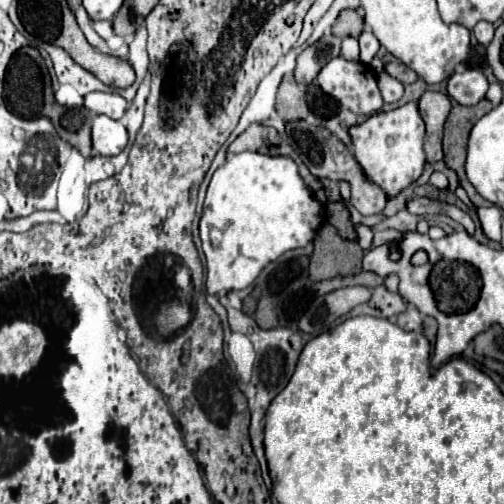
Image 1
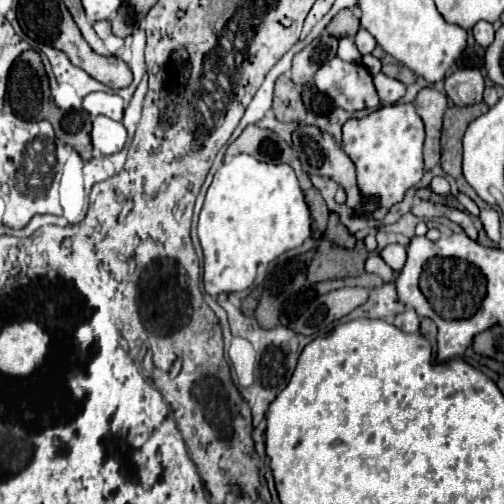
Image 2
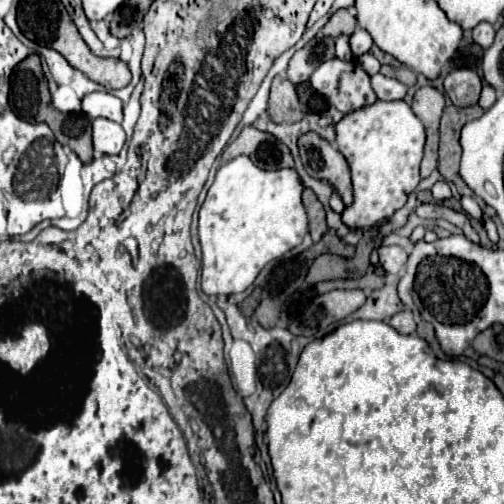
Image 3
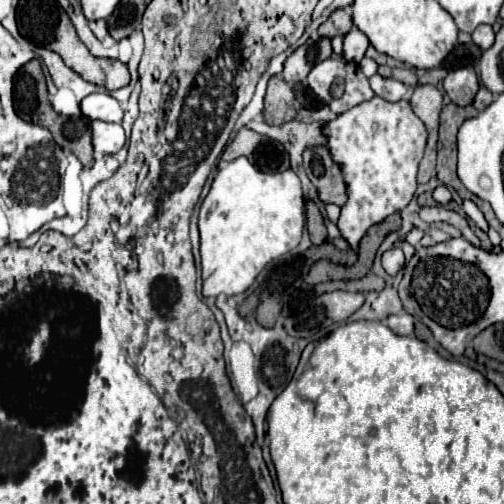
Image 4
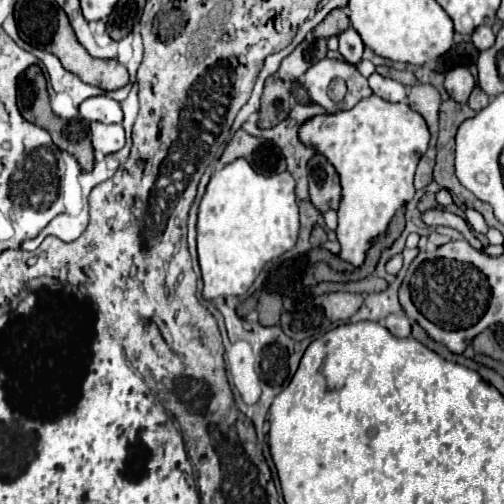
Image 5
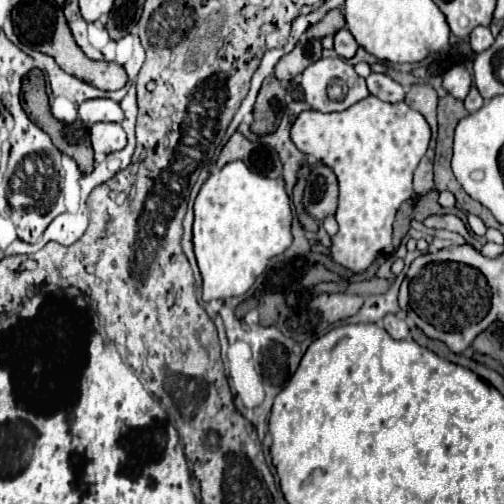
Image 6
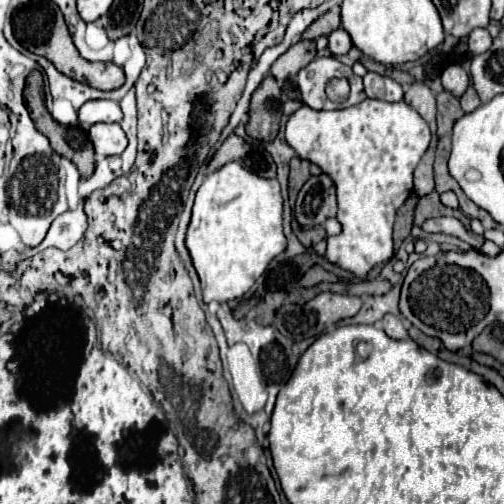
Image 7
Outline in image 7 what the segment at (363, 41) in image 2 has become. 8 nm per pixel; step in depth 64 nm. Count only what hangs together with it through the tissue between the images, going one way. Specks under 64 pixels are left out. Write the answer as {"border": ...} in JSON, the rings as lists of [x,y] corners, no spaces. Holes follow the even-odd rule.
{"border":[[[342,28],[334,30],[334,32],[328,36],[328,50],[330,50],[334,56],[346,54],[350,48],[352,48],[350,36],[348,36],[348,34],[346,34]]]}

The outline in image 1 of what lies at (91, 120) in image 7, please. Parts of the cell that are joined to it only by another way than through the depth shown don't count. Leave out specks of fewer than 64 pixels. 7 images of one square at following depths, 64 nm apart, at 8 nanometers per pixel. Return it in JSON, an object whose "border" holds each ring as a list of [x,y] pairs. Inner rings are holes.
{"border":[[[90,92],[88,96],[84,96],[84,106],[92,114],[104,114],[114,120],[120,120],[126,112],[128,102],[116,92]]]}

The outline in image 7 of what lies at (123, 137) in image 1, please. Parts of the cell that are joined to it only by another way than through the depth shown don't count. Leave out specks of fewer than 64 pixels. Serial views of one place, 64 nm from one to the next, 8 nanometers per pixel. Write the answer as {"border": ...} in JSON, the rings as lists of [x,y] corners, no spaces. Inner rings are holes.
{"border":[[[92,124],[90,140],[98,156],[122,154],[128,144],[128,138],[120,124]]]}

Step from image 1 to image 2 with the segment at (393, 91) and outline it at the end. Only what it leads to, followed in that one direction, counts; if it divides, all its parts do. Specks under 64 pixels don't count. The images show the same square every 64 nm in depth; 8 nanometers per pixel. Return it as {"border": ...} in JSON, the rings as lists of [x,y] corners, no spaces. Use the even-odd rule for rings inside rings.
{"border":[[[374,74],[374,86],[376,86],[376,92],[382,100],[382,104],[394,104],[398,102],[404,92],[406,92],[406,86],[394,78],[388,78],[386,74]]]}

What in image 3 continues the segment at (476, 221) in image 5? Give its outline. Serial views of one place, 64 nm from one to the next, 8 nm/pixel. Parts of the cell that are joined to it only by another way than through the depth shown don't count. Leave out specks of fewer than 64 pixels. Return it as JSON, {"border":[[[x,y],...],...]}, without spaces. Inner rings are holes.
{"border":[[[462,196],[460,203],[463,211],[467,215],[483,223],[483,220],[482,220],[483,212],[474,198],[469,196]]]}

